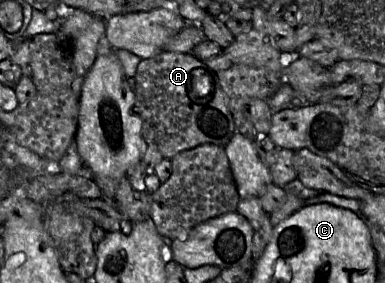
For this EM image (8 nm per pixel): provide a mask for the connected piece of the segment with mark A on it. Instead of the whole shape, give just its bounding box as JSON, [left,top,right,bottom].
[134,50,237,159]

